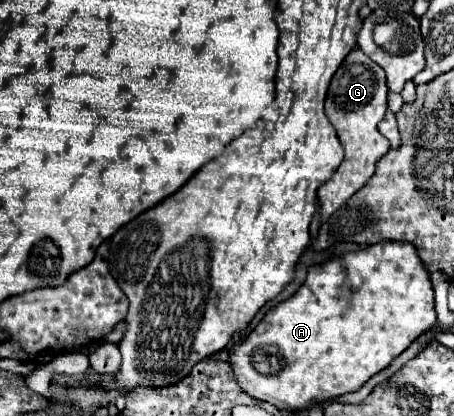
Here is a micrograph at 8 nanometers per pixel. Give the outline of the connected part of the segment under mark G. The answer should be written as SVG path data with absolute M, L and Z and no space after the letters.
M354 47L344 63L332 77L326 97L326 115L338 131L338 139L344 145L344 161L332 173L328 181L318 189L320 199L320 217L326 221L336 209L340 209L362 185L374 175L376 161L390 149L390 141L378 131L378 123L386 113L386 73L376 65L362 49Z

